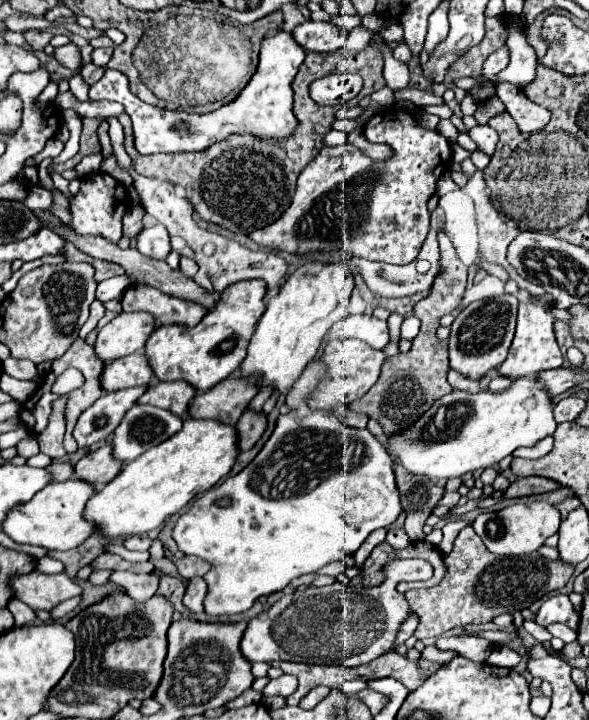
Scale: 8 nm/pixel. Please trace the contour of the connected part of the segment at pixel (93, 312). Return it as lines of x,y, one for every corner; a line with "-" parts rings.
94,300
92,302
92,306
90,306
90,318
86,320
86,324
80,328
78,332
78,336
82,338
82,340
86,339
86,336
96,328
96,324
98,324
98,320
104,316
104,304
100,302
100,300

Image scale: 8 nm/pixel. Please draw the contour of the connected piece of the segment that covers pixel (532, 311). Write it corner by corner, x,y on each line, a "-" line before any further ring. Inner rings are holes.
534,302
520,304
516,336
514,336
514,342
510,346
508,358
496,368
498,374
506,376
510,380
518,380
520,376
534,376
536,372
552,370
552,368
562,366
564,364
564,356
562,356
562,352
558,348
558,342
554,338
552,326
554,326
554,318
544,310
544,306
534,304

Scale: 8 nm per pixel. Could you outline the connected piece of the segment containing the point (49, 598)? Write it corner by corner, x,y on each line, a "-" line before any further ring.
32,570
30,574
18,574
10,578
10,588
16,600
26,602
34,610
46,612
56,608
62,600
82,594
82,588
72,582
64,572
52,576
38,570

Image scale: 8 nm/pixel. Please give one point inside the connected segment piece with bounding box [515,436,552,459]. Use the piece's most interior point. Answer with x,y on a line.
544,446

